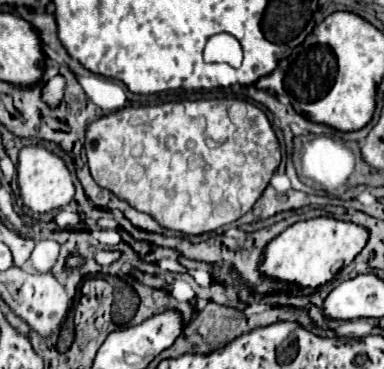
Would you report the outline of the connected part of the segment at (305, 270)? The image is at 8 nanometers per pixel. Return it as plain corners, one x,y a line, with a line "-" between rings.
330,217
298,221
288,229
284,229
264,247
258,273
264,279
316,289
328,283
344,265
348,265
364,249
366,241
368,241
368,231
364,231
364,227
356,223
344,223

